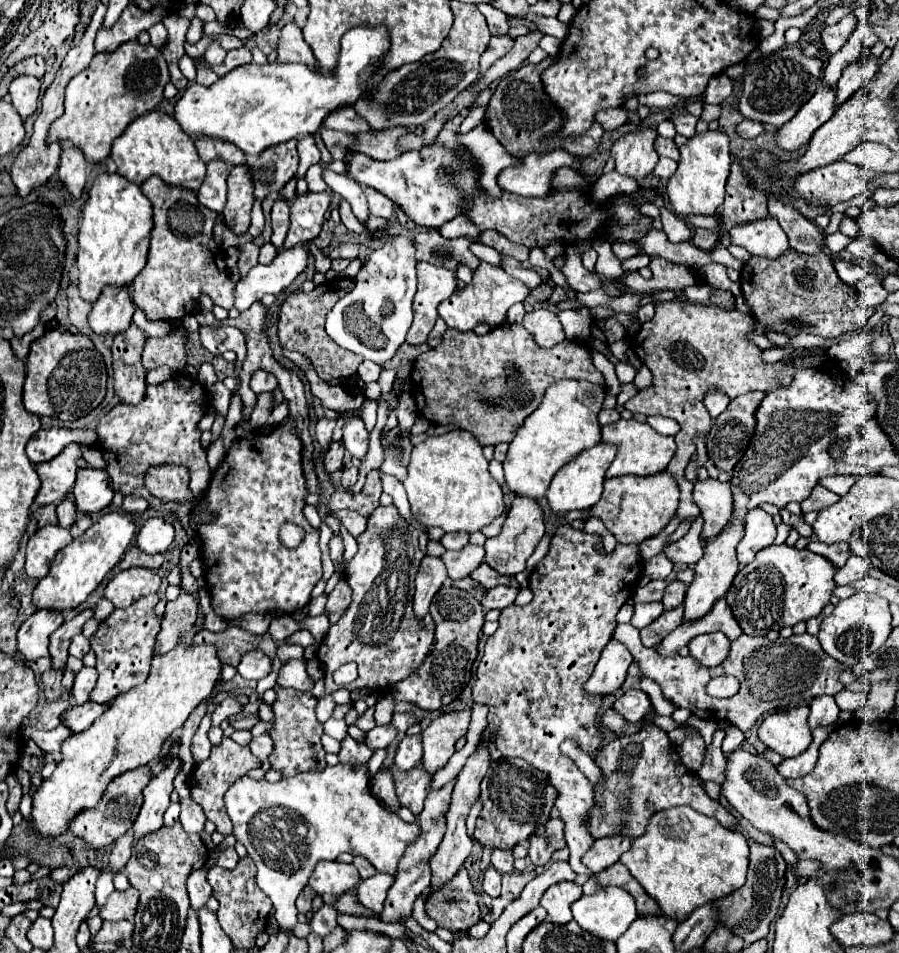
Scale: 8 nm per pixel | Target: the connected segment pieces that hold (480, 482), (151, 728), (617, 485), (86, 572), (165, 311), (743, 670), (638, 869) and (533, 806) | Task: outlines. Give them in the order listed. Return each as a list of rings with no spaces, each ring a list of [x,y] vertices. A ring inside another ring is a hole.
[[[463,429],[429,437],[415,445],[403,485],[415,521],[425,527],[441,527],[447,533],[481,531],[505,511],[503,489],[489,473],[489,461],[483,457],[481,443]]]
[[[195,625],[173,651],[153,655],[151,673],[143,685],[121,693],[105,709],[105,715],[93,723],[93,727],[71,735],[61,745],[63,759],[57,763],[55,773],[49,779],[43,779],[41,787],[33,793],[31,825],[37,833],[45,837],[65,833],[69,821],[81,809],[95,807],[95,803],[99,803],[109,781],[129,769],[157,759],[163,743],[177,733],[191,711],[211,695],[221,675],[221,661],[217,659],[213,645],[191,647],[191,637],[197,631],[199,627]]]
[[[661,471],[659,475],[627,475],[627,477],[613,477],[605,479],[605,489],[597,505],[593,505],[591,515],[597,515],[605,527],[615,535],[619,543],[641,543],[653,535],[657,535],[669,519],[677,511],[679,503],[679,487],[669,471]]]
[[[109,511],[97,523],[93,523],[83,535],[91,535],[91,539],[73,539],[67,547],[57,551],[47,577],[43,577],[33,591],[33,605],[37,609],[49,611],[69,611],[77,609],[89,593],[103,581],[105,573],[109,573],[117,561],[123,557],[127,545],[135,537],[135,523],[129,515]]]
[[[155,175],[147,179],[141,189],[153,203],[155,225],[151,231],[147,265],[129,287],[135,305],[147,315],[149,321],[169,323],[195,313],[201,295],[209,295],[215,305],[225,309],[225,287],[235,287],[235,283],[225,283],[225,279],[229,279],[225,253],[213,239],[213,227],[219,215],[197,203],[195,191],[169,187]]]
[[[617,625],[615,639],[623,641],[633,659],[639,665],[639,671],[659,683],[663,697],[673,703],[673,707],[683,707],[691,711],[691,715],[707,719],[707,721],[731,721],[741,731],[749,731],[759,717],[773,711],[785,711],[803,703],[811,703],[821,695],[835,695],[845,689],[839,675],[851,667],[843,667],[843,663],[833,661],[825,651],[821,651],[819,639],[803,633],[791,635],[789,639],[779,637],[777,641],[767,641],[767,637],[749,637],[741,635],[731,641],[729,657],[717,667],[701,667],[697,659],[689,657],[661,657],[655,649],[647,649],[641,645],[639,631],[633,625]],[[719,675],[735,675],[741,683],[741,689],[729,699],[711,697],[705,687],[713,677]]]
[[[671,807],[651,817],[649,829],[621,855],[621,863],[641,883],[647,895],[659,903],[663,915],[683,921],[693,909],[721,899],[745,883],[749,841],[745,835],[717,825],[715,819],[691,807]]]
[[[499,759],[491,761],[489,771],[481,783],[483,809],[477,819],[475,839],[481,845],[499,849],[511,849],[519,841],[527,839],[539,823],[549,819],[549,811],[557,799],[557,791],[549,783],[547,775],[537,771],[525,759]]]

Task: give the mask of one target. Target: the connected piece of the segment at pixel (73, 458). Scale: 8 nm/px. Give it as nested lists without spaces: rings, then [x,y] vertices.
[[[71,443],[57,455],[57,459],[51,459],[49,463],[35,465],[35,471],[41,479],[41,489],[35,497],[35,503],[49,505],[55,501],[61,501],[75,485],[75,473],[77,473],[77,459],[83,455],[79,443]]]

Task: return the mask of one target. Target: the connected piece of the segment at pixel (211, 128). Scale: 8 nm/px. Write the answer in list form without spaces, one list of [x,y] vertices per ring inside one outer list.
[[[355,27],[347,31],[341,39],[341,55],[339,65],[333,73],[313,73],[305,65],[239,65],[237,69],[223,75],[213,85],[205,87],[199,83],[191,83],[185,93],[175,103],[175,121],[181,125],[181,129],[193,137],[213,137],[223,139],[233,145],[237,145],[245,155],[259,155],[267,147],[273,147],[277,143],[289,141],[289,139],[301,139],[307,135],[313,135],[319,131],[319,125],[327,117],[329,111],[341,107],[341,105],[353,105],[371,85],[375,85],[373,77],[377,71],[377,65],[381,63],[383,53],[389,49],[389,37],[385,27]]]

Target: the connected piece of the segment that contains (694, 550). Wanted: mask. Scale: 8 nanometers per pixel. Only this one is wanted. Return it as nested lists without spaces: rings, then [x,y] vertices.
[[[699,515],[699,517],[693,521],[689,533],[687,533],[683,539],[675,541],[671,547],[665,549],[667,557],[673,559],[673,563],[695,565],[695,563],[701,559],[701,555],[703,555],[703,545],[701,545],[699,535],[701,535],[703,523],[705,523],[705,521],[703,521],[703,515]]]

